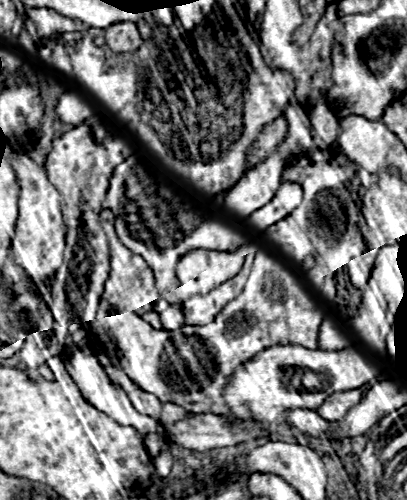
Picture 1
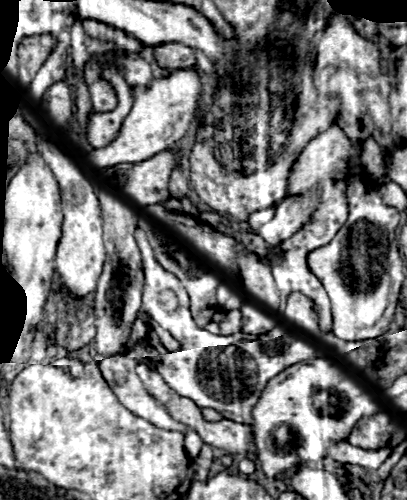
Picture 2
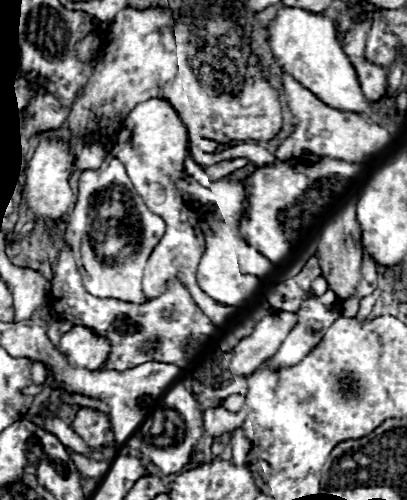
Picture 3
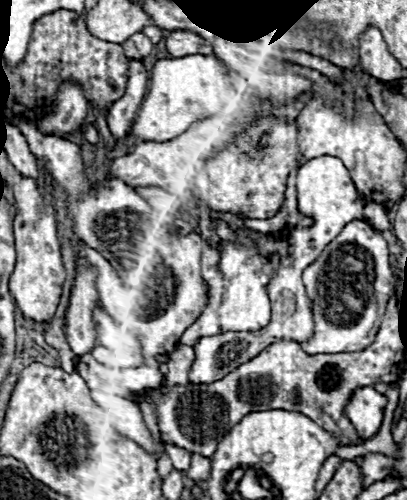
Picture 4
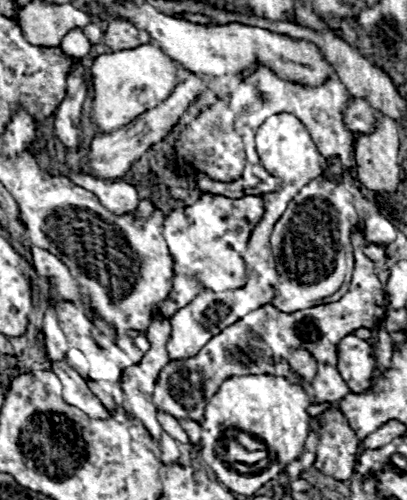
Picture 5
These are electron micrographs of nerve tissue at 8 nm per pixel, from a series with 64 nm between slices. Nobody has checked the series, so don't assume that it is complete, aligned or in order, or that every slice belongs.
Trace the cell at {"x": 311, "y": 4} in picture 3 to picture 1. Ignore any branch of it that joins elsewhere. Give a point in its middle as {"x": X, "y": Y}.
{"x": 123, "y": 37}

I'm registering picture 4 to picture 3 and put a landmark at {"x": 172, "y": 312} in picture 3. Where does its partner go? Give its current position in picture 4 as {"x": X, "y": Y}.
{"x": 288, "y": 354}

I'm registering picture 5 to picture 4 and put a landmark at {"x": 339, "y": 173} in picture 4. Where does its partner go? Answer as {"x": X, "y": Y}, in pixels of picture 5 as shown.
{"x": 293, "y": 127}

